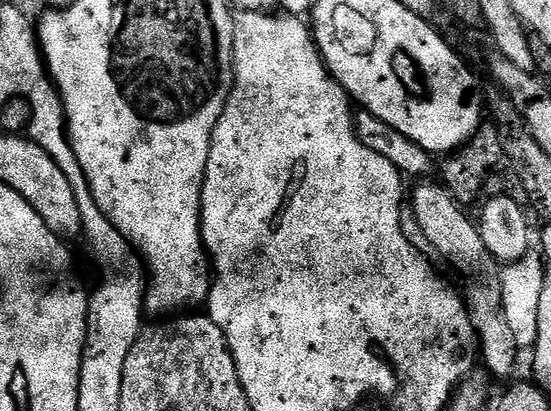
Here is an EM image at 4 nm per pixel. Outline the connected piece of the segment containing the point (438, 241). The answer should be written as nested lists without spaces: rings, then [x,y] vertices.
[[[420,182],[416,189],[411,189],[410,206],[414,210],[414,218],[418,218],[418,226],[422,226],[422,234],[426,234],[426,239],[432,243],[434,250],[438,250],[441,261],[453,264],[466,279],[472,280],[472,289],[466,296],[466,308],[472,312],[472,324],[476,327],[476,332],[480,335],[480,352],[484,355],[484,364],[496,376],[508,376],[512,372],[512,367],[516,364],[516,355],[518,349],[515,344],[513,331],[506,322],[506,314],[503,308],[503,286],[500,284],[501,269],[498,267],[498,261],[491,256],[482,240],[477,221],[467,216],[465,209],[461,207],[451,193],[444,187],[443,183],[428,184],[432,182]]]

